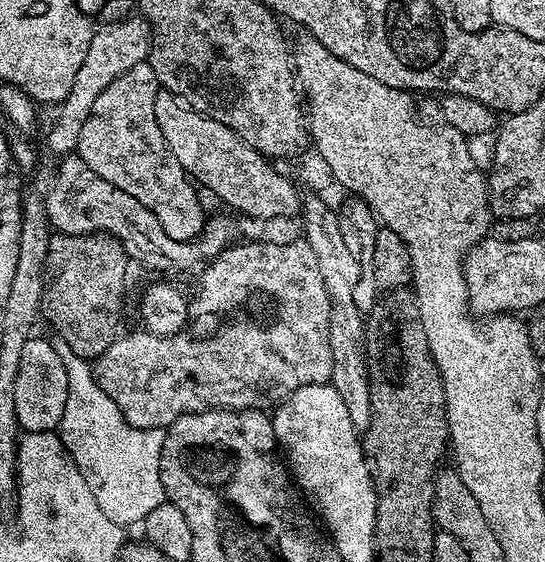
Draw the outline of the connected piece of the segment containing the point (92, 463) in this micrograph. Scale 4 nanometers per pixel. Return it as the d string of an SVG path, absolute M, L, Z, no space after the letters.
M70 362L66 365L68 394L67 402L64 405L63 420L58 424L57 433L62 437L62 445L68 450L68 454L76 462L77 468L84 476L85 482L88 483L88 488L92 491L93 497L96 498L97 505L100 506L102 512L116 521L117 524L123 526L131 526L130 524L141 523L152 509L156 508L160 503L164 502L165 492L163 490L163 480L160 478L160 454L164 446L164 431L160 428L133 428L125 418L122 417L122 412L116 406L116 402L112 402L112 398L98 385L94 378L93 367L86 362Z

